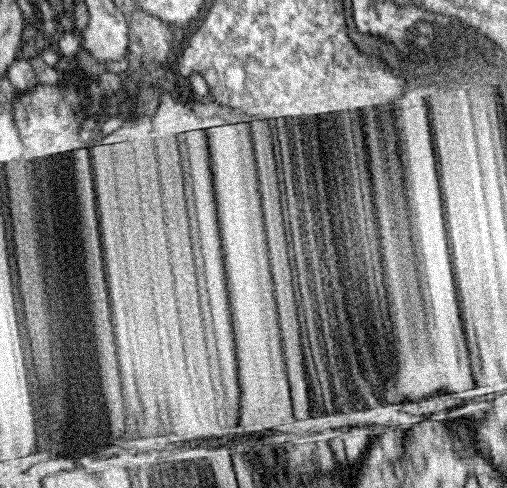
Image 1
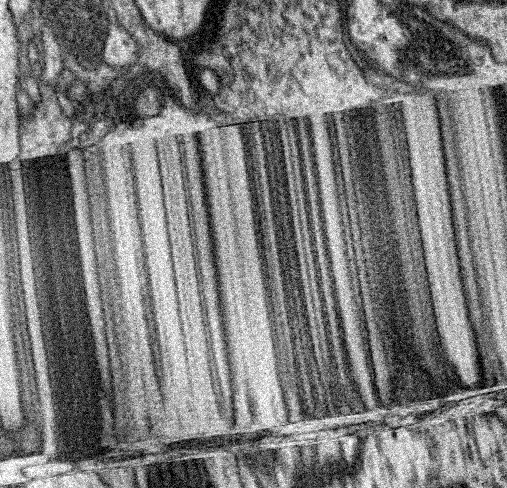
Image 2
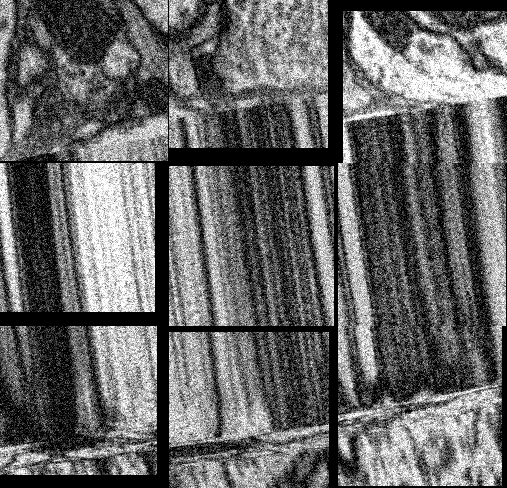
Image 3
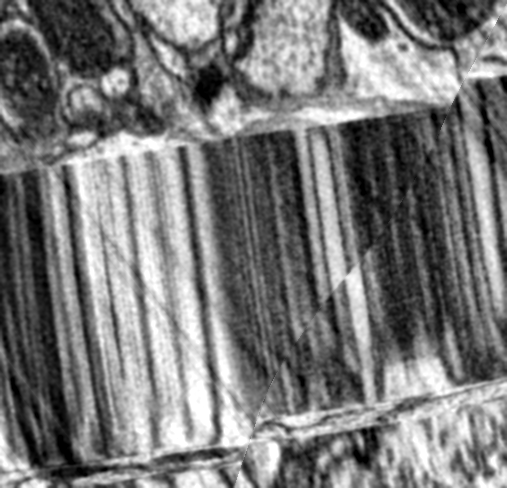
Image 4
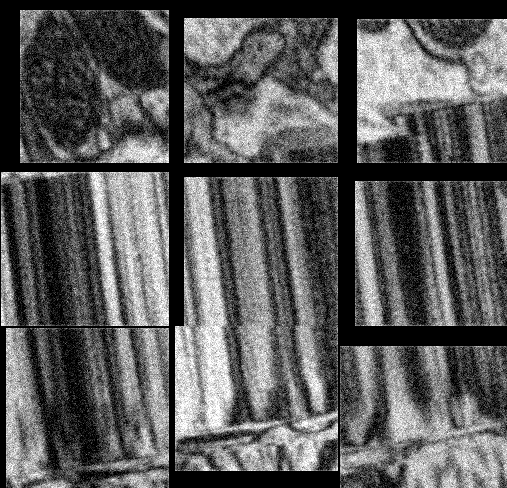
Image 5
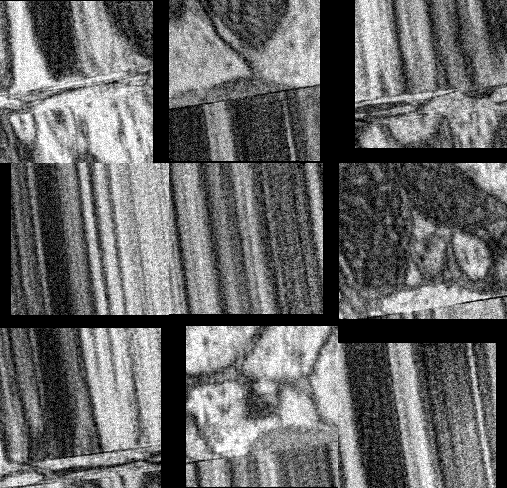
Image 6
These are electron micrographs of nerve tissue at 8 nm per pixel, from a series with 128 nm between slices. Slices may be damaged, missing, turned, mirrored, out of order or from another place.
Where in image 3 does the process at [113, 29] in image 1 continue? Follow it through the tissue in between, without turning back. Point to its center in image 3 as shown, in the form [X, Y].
[119, 60]

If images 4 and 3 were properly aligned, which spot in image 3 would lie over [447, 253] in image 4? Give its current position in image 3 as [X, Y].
[440, 264]

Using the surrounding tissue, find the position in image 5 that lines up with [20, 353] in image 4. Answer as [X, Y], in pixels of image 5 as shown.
[41, 353]

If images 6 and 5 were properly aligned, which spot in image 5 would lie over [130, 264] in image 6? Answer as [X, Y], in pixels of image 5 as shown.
[131, 293]

